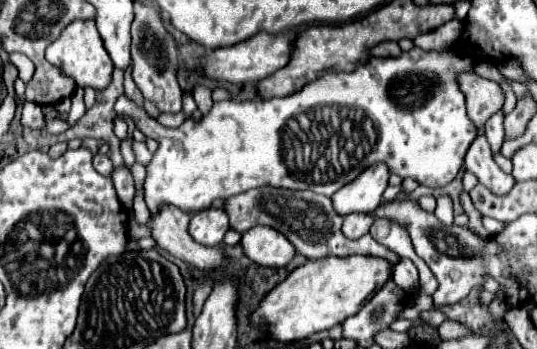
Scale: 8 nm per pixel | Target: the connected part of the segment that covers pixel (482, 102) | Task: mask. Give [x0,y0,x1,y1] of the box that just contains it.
[458,72,504,128]

